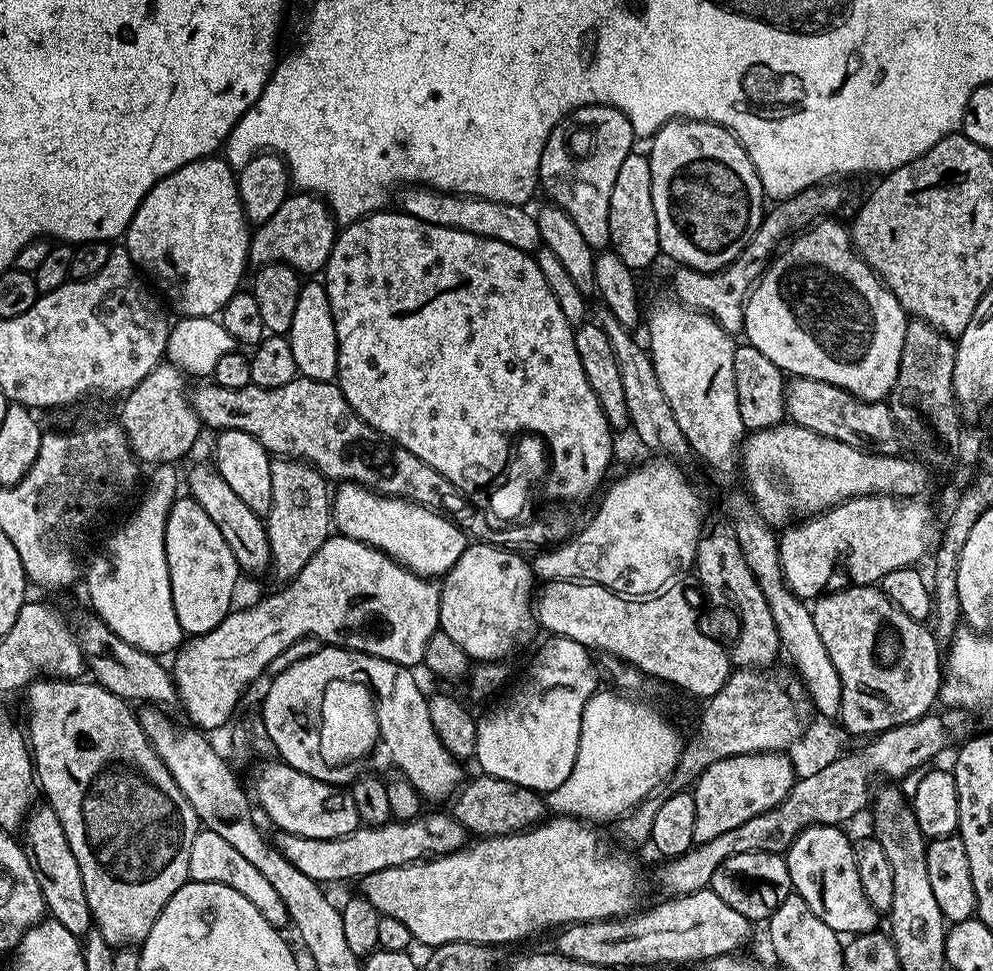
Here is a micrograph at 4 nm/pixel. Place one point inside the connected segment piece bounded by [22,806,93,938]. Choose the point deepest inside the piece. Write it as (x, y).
(44, 841)

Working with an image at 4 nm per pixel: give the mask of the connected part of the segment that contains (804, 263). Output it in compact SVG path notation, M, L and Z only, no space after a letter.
M824 218L803 229L799 234L793 235L769 260L767 270L752 285L752 291L748 293L748 300L744 303L743 335L746 337L747 343L762 350L762 354L766 354L766 358L770 358L770 362L774 362L774 366L778 366L781 372L789 377L805 376L822 382L830 382L834 386L854 394L860 400L883 401L885 398L891 397L892 387L898 378L898 362L902 358L902 338L906 334L909 317L906 315L904 307L898 302L898 298L894 298L892 291L876 275L876 271L860 257L859 252L852 245L851 231L845 225L843 228L834 221L835 219L832 218Z

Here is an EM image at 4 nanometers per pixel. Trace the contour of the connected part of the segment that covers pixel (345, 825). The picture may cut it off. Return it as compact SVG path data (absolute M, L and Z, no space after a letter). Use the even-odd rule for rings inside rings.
M268 762L262 767L256 778L255 799L279 831L298 837L336 838L360 826L357 806L349 789L310 778L283 762Z

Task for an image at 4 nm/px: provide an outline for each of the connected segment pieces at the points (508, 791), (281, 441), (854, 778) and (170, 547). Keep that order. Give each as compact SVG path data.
M477 775L478 778L469 779L456 793L451 801L450 814L456 820L462 822L465 831L471 835L483 838L485 836L508 836L510 833L524 831L527 828L535 827L543 821L546 804L543 797L534 791L516 783L506 782L505 779L494 778L493 776Z
M297 375L296 379L286 382L286 386L277 388L260 388L251 383L238 390L226 390L226 386L218 386L215 382L204 382L200 389L191 393L192 409L196 411L201 425L205 429L216 428L217 433L226 430L242 430L258 442L276 458L299 458L310 464L329 482L347 482L360 484L363 488L371 488L382 496L397 496L403 500L413 500L427 508L435 508L445 514L456 514L463 506L465 497L460 489L455 488L449 480L442 478L434 466L426 466L422 458L410 454L402 446L387 440L381 432L374 430L346 402L339 384L331 380L311 380Z
M952 710L947 714L948 724L942 717L936 716L937 714L929 714L913 724L894 726L890 730L873 735L861 752L852 752L849 756L841 754L819 770L818 774L797 779L788 791L788 799L777 808L749 818L742 822L742 826L734 826L734 830L726 830L726 834L718 834L718 838L710 838L710 842L696 844L681 856L673 856L664 862L660 868L661 890L669 897L694 894L709 887L714 870L718 870L718 866L722 866L726 858L734 858L734 854L784 854L792 845L793 838L804 828L810 828L813 824L843 825L843 820L848 820L851 816L858 815L863 808L865 811L869 807L872 776L880 776L885 772L892 782L909 777L918 766L935 761L935 756L948 744L948 732L952 736L960 736L959 738L969 735L968 720L964 717L967 715L963 711Z
M177 498L172 504L170 514L166 518L166 566L170 570L170 594L174 602L174 614L178 614L178 626L192 638L204 636L214 626L228 617L233 611L232 595L236 592L236 583L242 579L242 573L234 554L230 554L230 546L226 546L226 538L222 538L218 526L210 522L206 510L198 506L191 498Z

